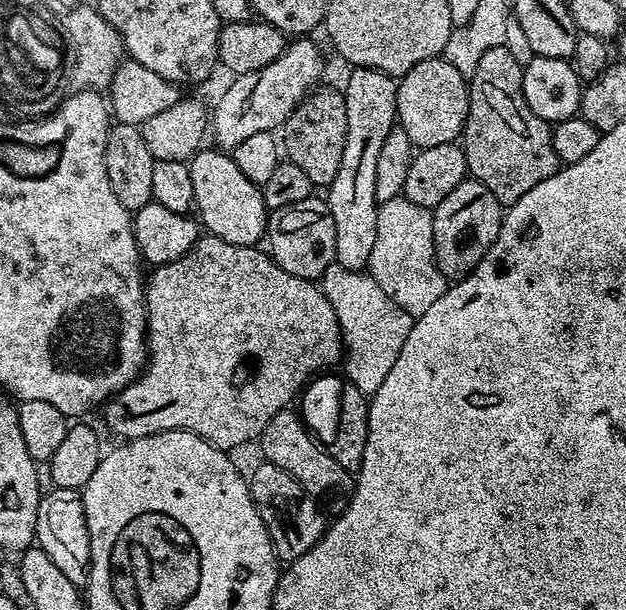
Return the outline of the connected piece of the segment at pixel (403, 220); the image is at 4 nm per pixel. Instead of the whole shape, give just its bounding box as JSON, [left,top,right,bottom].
[366,196,450,316]

